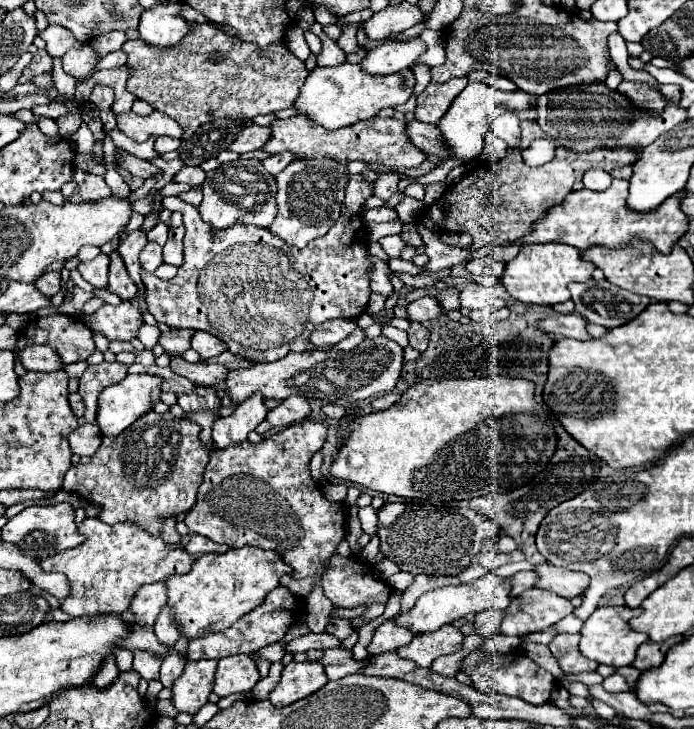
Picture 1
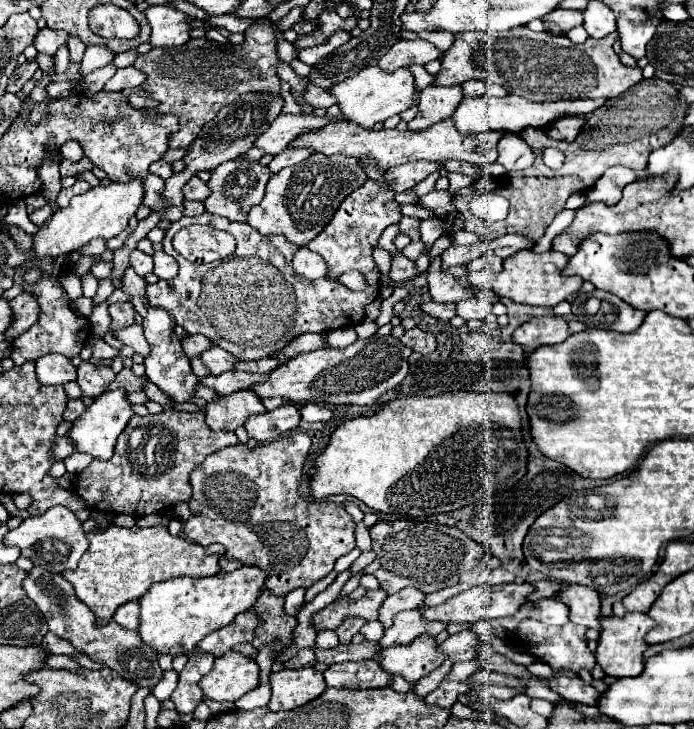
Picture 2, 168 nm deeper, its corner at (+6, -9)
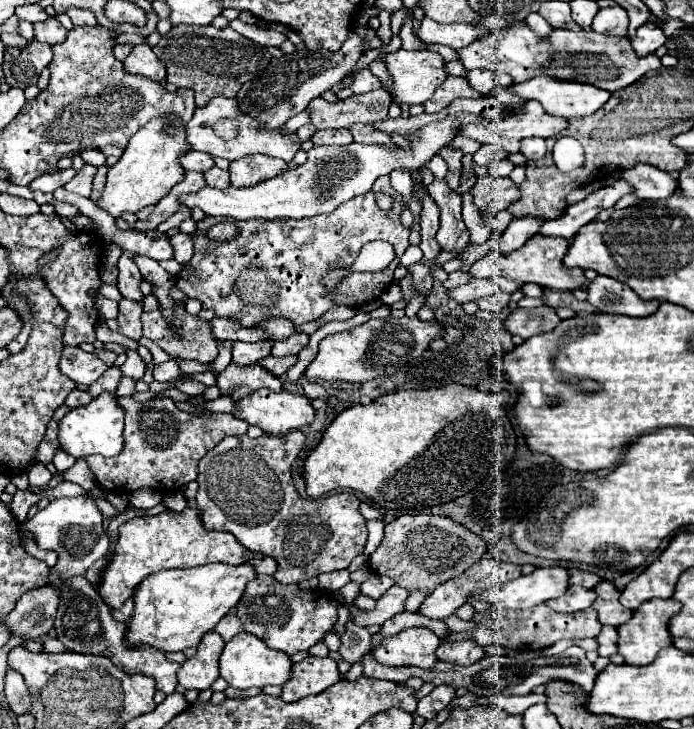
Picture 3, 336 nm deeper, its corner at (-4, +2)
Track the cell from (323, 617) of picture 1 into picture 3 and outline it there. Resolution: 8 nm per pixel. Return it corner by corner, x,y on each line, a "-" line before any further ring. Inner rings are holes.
290,431
286,435
262,435
258,439
250,439
248,435
224,437
214,449
202,457
198,463
198,511
206,529
218,529
232,533
246,549
262,555
270,555
276,559
278,569
272,575
282,585
300,583
304,579
312,579
324,571
346,569
356,555
364,551
368,529
366,519
360,513
360,499
352,491
342,491
336,495
328,495
326,501
310,501
298,495
292,481
292,463
300,455
306,443
306,435
302,431

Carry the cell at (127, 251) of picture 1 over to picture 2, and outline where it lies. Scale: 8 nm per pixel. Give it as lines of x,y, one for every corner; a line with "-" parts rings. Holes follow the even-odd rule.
132,268
126,270
124,274
124,280
122,280
122,290
126,294
132,296
132,304
134,304
134,310
138,314
142,314
144,322
144,334
146,334
146,340
150,344
150,354
146,356
144,360
144,366
146,366
146,376
148,380
152,380
162,392
166,392
174,402
188,402
188,398
192,398
194,394
194,388
196,388
196,376
190,368
190,360
188,356
184,356
184,350
182,350
182,344
180,344
180,338
176,338
174,334
174,320
172,316
168,316
168,312
164,312
162,308
152,308
146,304
144,300
144,288
146,288
146,280
142,276
138,276

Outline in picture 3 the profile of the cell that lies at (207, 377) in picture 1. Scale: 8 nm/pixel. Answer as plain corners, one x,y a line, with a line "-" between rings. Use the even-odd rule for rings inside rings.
264,357
262,361
258,361
258,365
262,365
266,371
270,371
276,377
284,375
286,369
294,363
296,363
296,357

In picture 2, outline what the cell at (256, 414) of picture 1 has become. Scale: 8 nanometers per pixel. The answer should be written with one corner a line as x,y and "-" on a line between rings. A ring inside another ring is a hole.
254,390
232,392
232,396
216,396
206,404
206,424
212,430
236,430
246,422
250,414
266,412
262,400

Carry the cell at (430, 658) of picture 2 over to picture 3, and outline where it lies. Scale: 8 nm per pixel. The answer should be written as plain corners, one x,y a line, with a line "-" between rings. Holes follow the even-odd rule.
410,627
390,639
386,639
374,653
382,665
416,665
434,667
438,661
436,649
440,639
426,627

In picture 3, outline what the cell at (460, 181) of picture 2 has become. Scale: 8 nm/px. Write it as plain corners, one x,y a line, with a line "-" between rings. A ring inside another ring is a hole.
464,191
464,193
460,193
460,195
462,195
463,203
462,218
470,233
470,243
486,243
488,237
490,237
490,229
488,229
488,225
484,223
484,219
480,217
478,208
474,205
472,195
470,195
470,191

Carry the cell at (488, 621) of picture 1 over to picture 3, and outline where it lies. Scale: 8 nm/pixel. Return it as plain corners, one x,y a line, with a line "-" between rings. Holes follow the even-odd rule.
462,639
462,641
454,641
454,643
442,641
436,655
442,661
450,661
450,663
458,663
458,665
472,665
484,655
484,651
476,641

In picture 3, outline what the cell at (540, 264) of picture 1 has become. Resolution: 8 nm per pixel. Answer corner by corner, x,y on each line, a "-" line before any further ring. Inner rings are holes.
530,237
520,249
504,255
498,251
491,251
470,267
468,274
474,278
493,280
496,277
506,277
512,281
522,281
522,283
536,283
540,287
552,289
552,291
572,291
578,289
580,285
586,283
584,271
574,267
566,269
562,265
562,257
568,251
568,241
566,239
556,239
556,237

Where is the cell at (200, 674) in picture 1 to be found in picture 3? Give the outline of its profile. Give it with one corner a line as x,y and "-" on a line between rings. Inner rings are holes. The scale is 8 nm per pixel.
210,631
202,637
198,653
188,659
178,671
178,683
184,689
204,691
218,679
218,657
224,649
224,641
216,631

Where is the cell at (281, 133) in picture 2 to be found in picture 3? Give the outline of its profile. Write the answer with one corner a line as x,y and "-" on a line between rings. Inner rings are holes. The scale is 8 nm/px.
376,89
364,95
352,95
350,99
330,103
322,97
316,97
308,105
310,123
320,129
340,129
354,123
370,123
380,121
382,117
388,117
390,107
390,95
386,89

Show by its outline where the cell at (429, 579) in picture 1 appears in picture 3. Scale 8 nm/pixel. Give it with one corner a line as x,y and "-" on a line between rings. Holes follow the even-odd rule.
394,585
394,587
390,587
384,593
382,599
376,601
376,609
374,611
366,611
364,613
364,611
360,611
356,607
350,607
350,611
354,615
354,621
358,625
362,625
362,627
364,625
382,625
386,619
390,619
390,617
394,617
394,615
404,611
404,601
408,599
408,595
410,595
408,589

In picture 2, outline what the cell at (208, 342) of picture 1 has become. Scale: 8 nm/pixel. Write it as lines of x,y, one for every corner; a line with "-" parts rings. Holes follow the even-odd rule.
212,346
210,350
202,352
202,362
210,368
210,372
214,376
218,376
220,372
230,372
238,360
236,360
236,356
222,350
220,346

